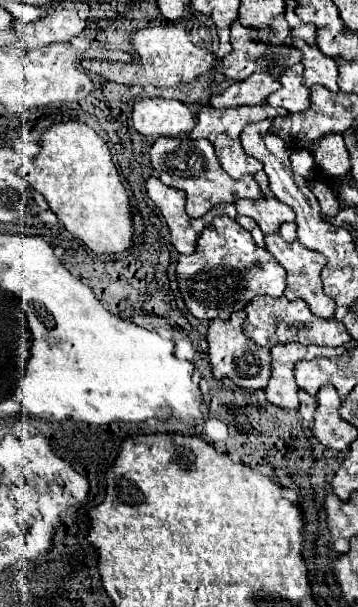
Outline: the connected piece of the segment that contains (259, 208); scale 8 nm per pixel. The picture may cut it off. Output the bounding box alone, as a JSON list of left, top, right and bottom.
[236,170,296,234]

